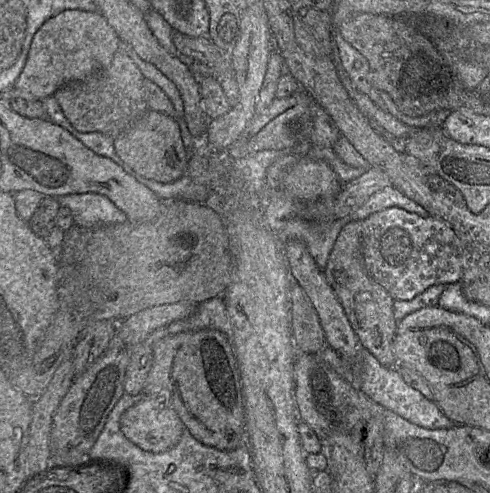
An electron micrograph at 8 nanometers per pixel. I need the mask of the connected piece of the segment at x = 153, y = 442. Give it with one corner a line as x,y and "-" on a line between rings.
144,396
120,417
120,430
140,449
162,453
180,440
184,425
175,410
157,398

